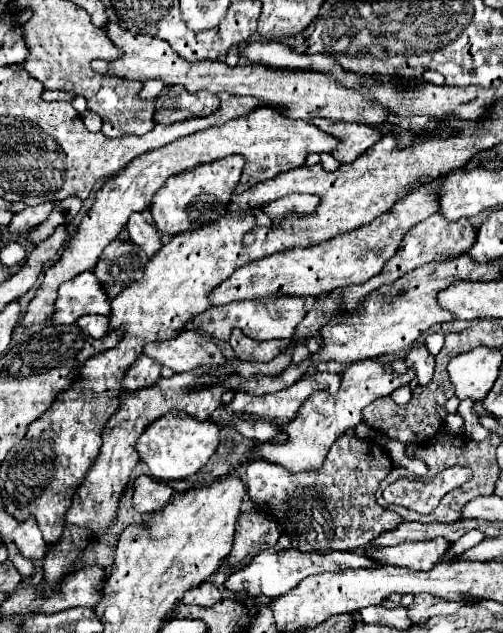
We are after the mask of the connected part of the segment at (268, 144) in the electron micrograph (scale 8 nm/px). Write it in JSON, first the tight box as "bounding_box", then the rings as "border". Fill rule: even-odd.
{"bounding_box":[24,107,340,325],"border":[[[268,107],[264,109],[254,109],[252,113],[244,117],[236,117],[220,127],[210,127],[192,135],[186,135],[182,139],[176,139],[156,151],[148,151],[134,161],[126,169],[122,169],[114,179],[106,181],[104,187],[96,193],[96,203],[88,211],[88,215],[82,219],[76,235],[70,239],[66,251],[62,253],[60,261],[50,267],[42,279],[42,285],[36,291],[36,297],[30,301],[28,311],[24,315],[24,325],[34,325],[34,323],[44,323],[52,311],[54,311],[54,301],[56,301],[56,291],[62,281],[70,281],[82,271],[94,269],[100,253],[120,235],[120,231],[126,227],[126,221],[132,211],[142,211],[150,207],[152,197],[156,191],[166,183],[170,175],[182,173],[184,169],[216,161],[228,155],[242,155],[246,159],[246,165],[242,169],[242,175],[250,175],[250,187],[262,181],[268,181],[276,177],[278,173],[296,169],[304,165],[304,159],[310,153],[330,153],[340,145],[338,139],[332,135],[316,129],[312,123],[304,121],[290,121],[290,119],[276,119],[276,113]]]}

